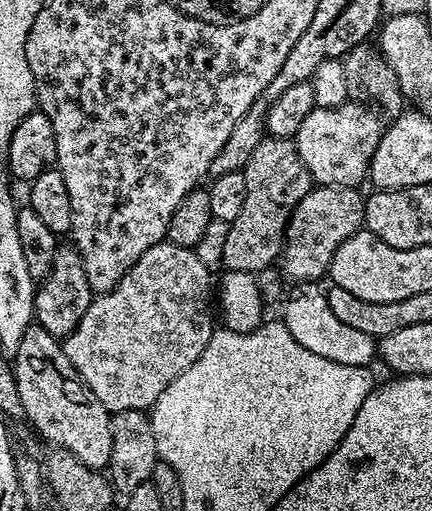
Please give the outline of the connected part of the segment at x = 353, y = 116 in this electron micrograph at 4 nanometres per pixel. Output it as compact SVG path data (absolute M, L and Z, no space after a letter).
M348 100L341 107L313 108L300 123L293 140L316 186L359 187L368 180L370 161L384 130L384 118L374 108Z

